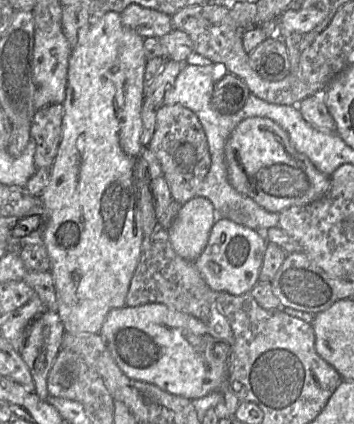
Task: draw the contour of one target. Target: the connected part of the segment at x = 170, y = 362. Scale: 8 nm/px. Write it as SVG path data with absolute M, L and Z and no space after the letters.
M149 303L112 309L106 316L100 335L127 377L154 384L170 394L190 400L198 399L218 390L227 380L228 364L225 367L224 359L219 360L214 354L213 348L217 340L209 333L207 324L165 304Z

